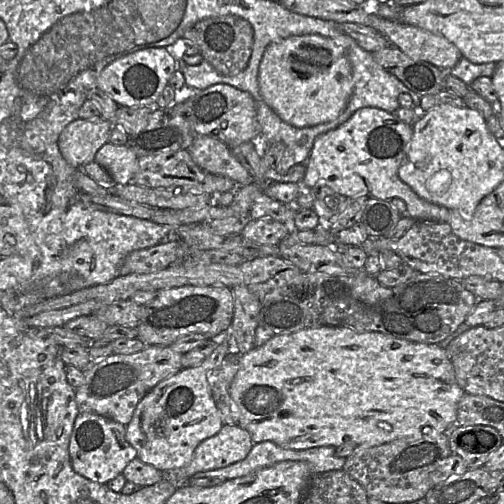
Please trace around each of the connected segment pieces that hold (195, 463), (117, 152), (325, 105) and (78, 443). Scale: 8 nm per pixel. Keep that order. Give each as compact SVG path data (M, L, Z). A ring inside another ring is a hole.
M224 424L214 436L202 441L195 449L189 464L170 471L165 479L179 487L195 474L229 466L243 460L253 447L248 431L240 426Z
M105 143L94 161L102 166L117 185L130 184L137 172L138 156L129 145Z
M316 34L290 36L265 50L258 75L264 102L286 123L310 127L335 120L345 109L352 91L352 69L341 46Z
M81 412L75 419L69 440L69 454L73 470L99 484L122 474L125 467L137 458L137 451L126 440L126 426L107 417Z

